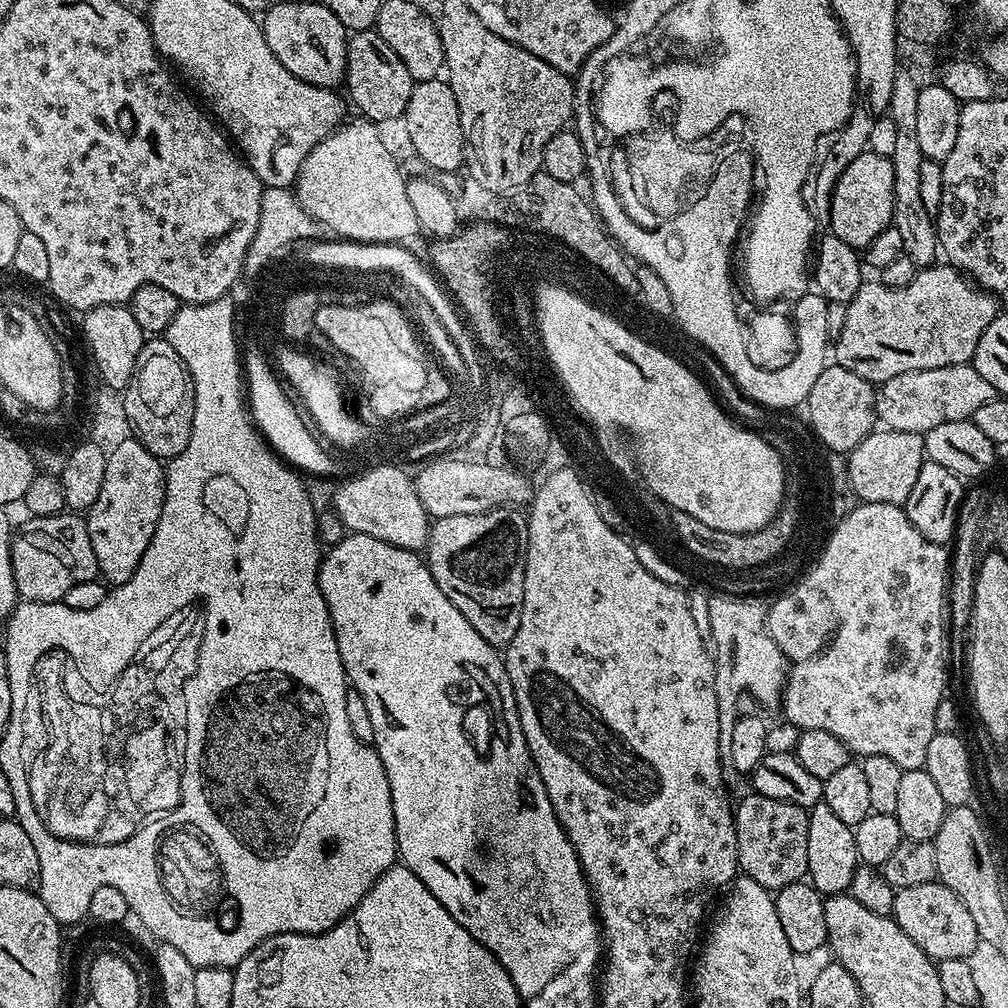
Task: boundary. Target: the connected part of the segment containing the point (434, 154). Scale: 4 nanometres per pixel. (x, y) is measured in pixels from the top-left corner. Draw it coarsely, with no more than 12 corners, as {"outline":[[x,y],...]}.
{"outline":[[447,79],[418,80],[402,117],[424,164],[456,172],[466,156]]}

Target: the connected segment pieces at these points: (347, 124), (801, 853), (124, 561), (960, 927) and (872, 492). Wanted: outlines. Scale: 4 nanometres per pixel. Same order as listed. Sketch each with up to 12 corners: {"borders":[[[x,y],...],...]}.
{"borders":[[[373,121],[307,155],[294,194],[343,239],[411,243],[407,177]],[[751,795],[734,808],[736,862],[779,890],[808,875],[809,809]],[[134,438],[86,512],[97,573],[130,582],[162,518],[166,468]],[[945,884],[901,888],[892,916],[933,961],[968,960],[970,910]],[[873,430],[847,453],[857,501],[903,506],[919,432]]]}

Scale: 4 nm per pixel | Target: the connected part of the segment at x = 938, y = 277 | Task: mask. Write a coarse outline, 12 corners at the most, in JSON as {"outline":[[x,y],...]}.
{"outline":[[947,262],[865,282],[835,363],[876,386],[969,363],[996,297]]}

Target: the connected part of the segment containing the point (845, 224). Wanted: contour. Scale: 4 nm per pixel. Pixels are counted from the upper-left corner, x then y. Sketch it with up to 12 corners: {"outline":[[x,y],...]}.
{"outline":[[867,150],[844,164],[831,235],[863,250],[893,227],[894,166]]}

